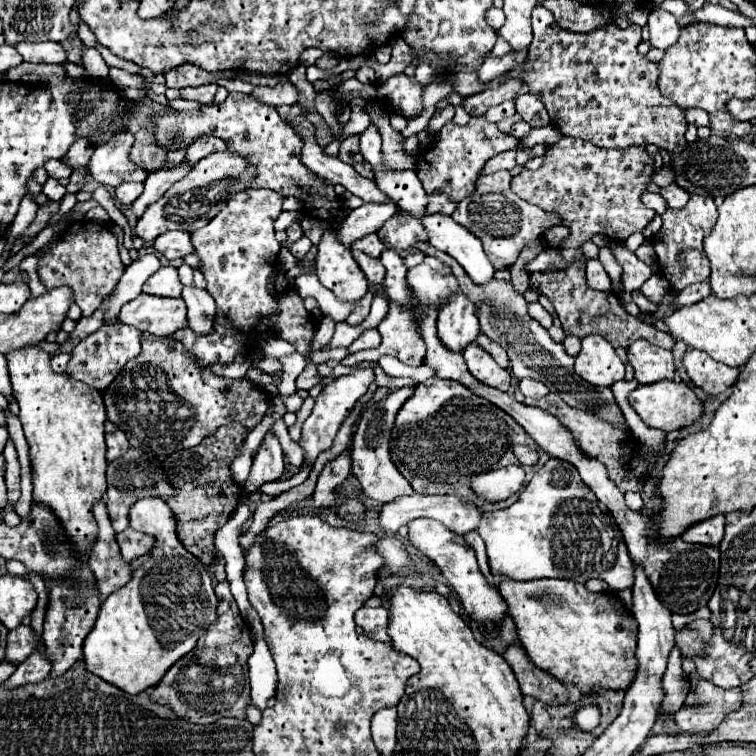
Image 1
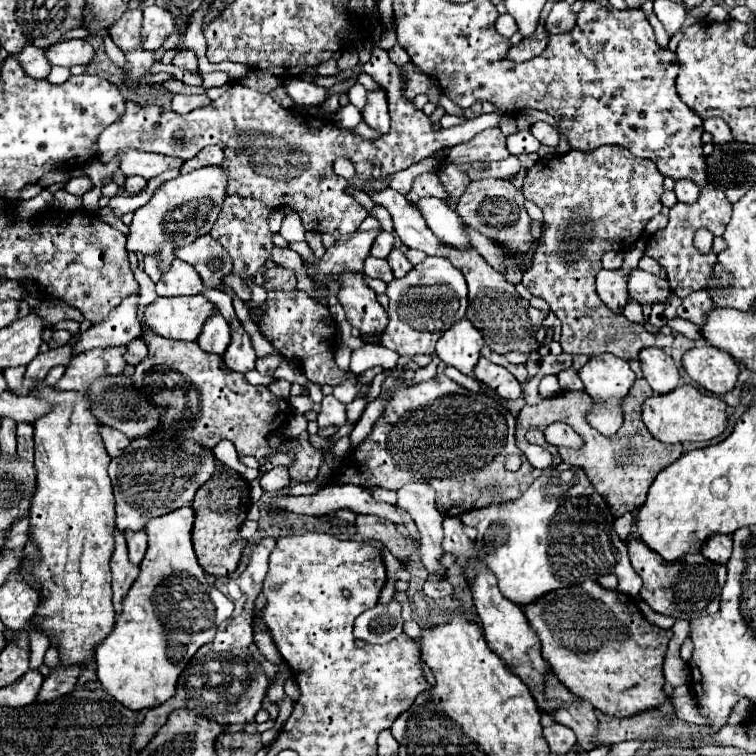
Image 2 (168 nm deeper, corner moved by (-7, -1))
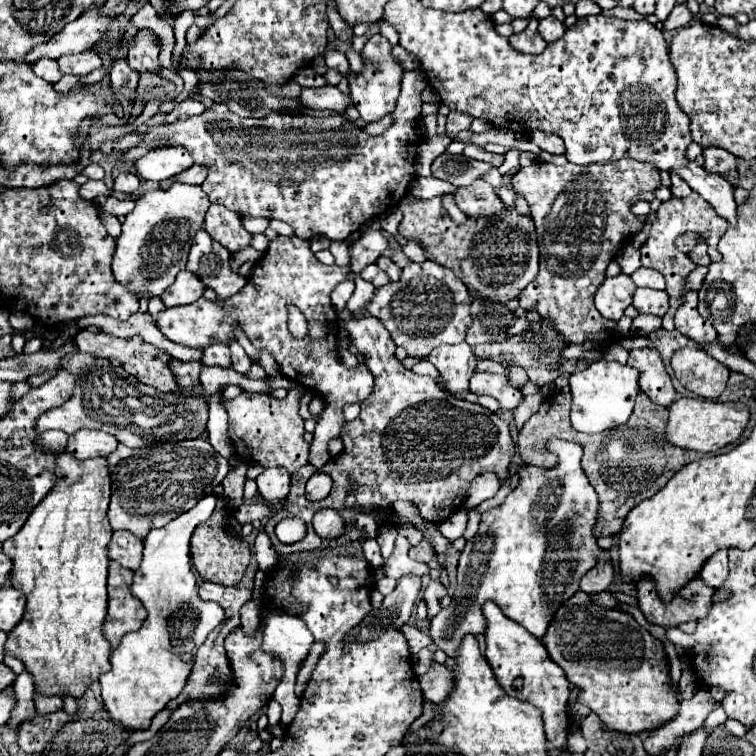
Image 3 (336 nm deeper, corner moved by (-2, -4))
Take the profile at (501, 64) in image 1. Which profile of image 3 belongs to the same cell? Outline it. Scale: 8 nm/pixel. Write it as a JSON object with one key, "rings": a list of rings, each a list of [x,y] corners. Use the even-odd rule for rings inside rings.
{"rings":[[[531,16],[531,22],[527,24],[527,28],[521,34],[513,34],[509,38],[509,42],[521,54],[539,54],[547,46],[547,42],[537,32],[537,18],[535,16]]]}

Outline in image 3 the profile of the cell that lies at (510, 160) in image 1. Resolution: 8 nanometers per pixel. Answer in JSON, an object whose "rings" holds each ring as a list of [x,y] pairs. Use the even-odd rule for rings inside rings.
{"rings":[[[447,152],[437,156],[435,162],[431,164],[431,174],[435,178],[447,180],[455,186],[469,186],[473,180],[485,176],[487,170],[491,170],[491,166],[487,166],[487,162],[471,160],[471,158],[465,158],[463,154],[451,156]]]}

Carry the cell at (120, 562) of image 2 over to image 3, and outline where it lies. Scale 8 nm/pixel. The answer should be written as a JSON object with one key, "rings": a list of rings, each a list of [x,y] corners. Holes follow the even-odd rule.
{"rings":[[[117,562],[109,564],[109,614],[105,618],[105,636],[109,644],[115,648],[127,632],[139,630],[147,612],[143,604],[131,594],[133,570],[119,566]]]}

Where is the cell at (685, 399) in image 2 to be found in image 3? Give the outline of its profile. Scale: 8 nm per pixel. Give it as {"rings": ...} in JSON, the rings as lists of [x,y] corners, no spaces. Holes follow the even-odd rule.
{"rings":[[[681,396],[669,406],[669,420],[665,424],[665,438],[673,446],[699,452],[717,452],[719,448],[737,440],[747,426],[749,408],[741,402],[711,402],[703,398]]]}

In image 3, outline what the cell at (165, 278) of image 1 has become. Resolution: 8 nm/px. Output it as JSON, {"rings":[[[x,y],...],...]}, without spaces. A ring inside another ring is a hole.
{"rings":[[[183,270],[177,274],[171,288],[167,288],[161,294],[161,300],[165,306],[183,306],[183,304],[195,302],[203,294],[203,290],[205,286],[201,284],[201,280],[189,270]]]}

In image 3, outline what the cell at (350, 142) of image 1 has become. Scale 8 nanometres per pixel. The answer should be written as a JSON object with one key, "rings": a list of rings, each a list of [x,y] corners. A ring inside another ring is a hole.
{"rings":[[[385,116],[385,118],[381,118],[379,122],[367,124],[363,130],[365,130],[367,134],[371,134],[371,136],[377,136],[377,134],[383,134],[389,126],[391,126],[391,116]]]}

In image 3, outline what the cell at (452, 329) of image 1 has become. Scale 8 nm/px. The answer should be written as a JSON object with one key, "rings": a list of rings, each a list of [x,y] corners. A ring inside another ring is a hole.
{"rings":[[[467,342],[435,348],[427,360],[445,378],[445,390],[451,394],[463,394],[469,390],[469,378],[475,370],[477,358]]]}

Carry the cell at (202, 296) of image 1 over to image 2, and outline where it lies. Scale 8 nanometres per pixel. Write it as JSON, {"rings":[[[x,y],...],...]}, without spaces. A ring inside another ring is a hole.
{"rings":[[[218,311],[214,313],[214,317],[208,319],[208,323],[204,325],[200,337],[198,337],[198,345],[206,351],[206,353],[216,353],[216,355],[224,355],[226,347],[230,343],[230,327],[224,321],[222,315],[218,315]]]}

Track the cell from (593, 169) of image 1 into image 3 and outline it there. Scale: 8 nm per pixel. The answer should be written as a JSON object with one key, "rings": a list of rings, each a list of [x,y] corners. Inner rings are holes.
{"rings":[[[631,158],[589,166],[571,162],[565,166],[531,164],[519,168],[511,184],[531,208],[541,250],[539,272],[519,294],[519,304],[525,310],[539,312],[543,320],[551,320],[567,346],[585,342],[611,344],[617,338],[617,322],[605,320],[597,312],[593,294],[599,282],[605,280],[607,264],[625,248],[627,236],[641,230],[643,220],[631,212],[631,200],[661,186],[659,170]]]}

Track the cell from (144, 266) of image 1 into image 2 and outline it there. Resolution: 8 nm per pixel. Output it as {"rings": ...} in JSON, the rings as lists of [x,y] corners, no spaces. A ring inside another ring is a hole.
{"rings":[[[138,295],[124,299],[124,303],[120,303],[116,311],[110,311],[110,315],[102,319],[102,323],[92,325],[88,331],[80,333],[78,339],[74,339],[72,353],[80,355],[96,347],[126,345],[138,335],[142,335],[140,323],[136,321],[136,309],[138,309]]]}

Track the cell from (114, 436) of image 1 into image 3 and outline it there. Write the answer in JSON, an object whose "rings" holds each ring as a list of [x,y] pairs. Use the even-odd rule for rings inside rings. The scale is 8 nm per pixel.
{"rings":[[[77,430],[69,436],[67,452],[75,458],[95,458],[95,456],[109,456],[117,448],[117,438],[101,432],[101,430]]]}

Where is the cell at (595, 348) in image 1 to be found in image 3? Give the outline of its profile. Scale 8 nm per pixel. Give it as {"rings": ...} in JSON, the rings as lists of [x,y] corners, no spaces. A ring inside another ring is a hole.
{"rings":[[[597,360],[589,364],[585,370],[571,374],[571,424],[577,432],[585,434],[601,434],[605,430],[611,430],[619,424],[625,424],[631,416],[635,396],[639,394],[637,384],[639,372],[631,366],[623,366],[619,362],[607,362]]]}

